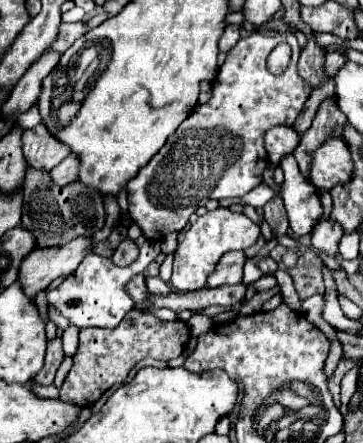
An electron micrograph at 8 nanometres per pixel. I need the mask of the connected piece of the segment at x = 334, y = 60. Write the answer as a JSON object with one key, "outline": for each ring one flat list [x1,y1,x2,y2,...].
{"outline":[[338,51,326,53,326,69,324,69,324,73,328,73,328,75,336,73,336,69,340,69,340,65,344,65,344,61,346,61,344,55,338,53]]}

